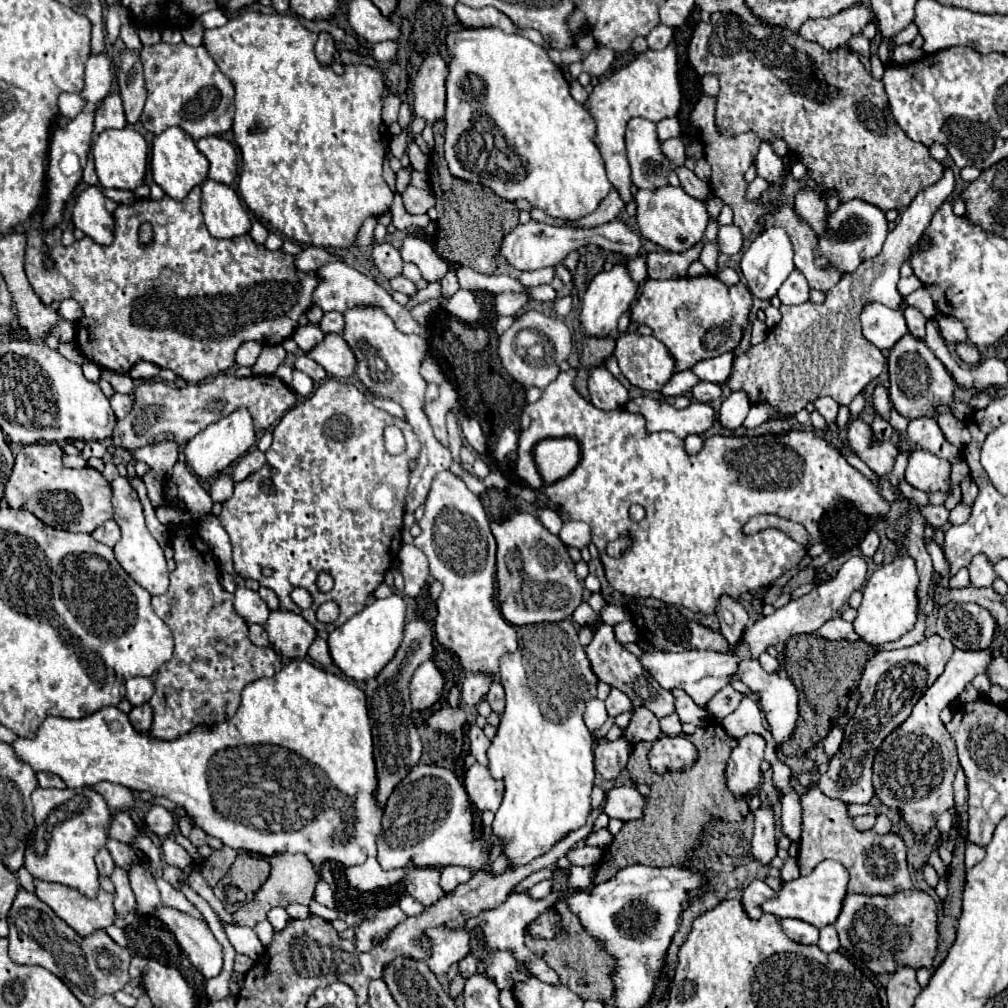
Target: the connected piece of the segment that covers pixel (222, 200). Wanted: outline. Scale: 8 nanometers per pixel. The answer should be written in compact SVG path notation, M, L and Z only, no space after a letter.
M206 180L200 188L204 224L214 238L234 238L250 230L248 212L230 186Z

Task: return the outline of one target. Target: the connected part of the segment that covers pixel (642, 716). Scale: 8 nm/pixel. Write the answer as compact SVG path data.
M644 706L636 708L632 712L632 718L630 718L630 724L626 728L626 738L628 742L632 744L638 744L638 742L654 742L660 738L660 724L658 724L658 718Z

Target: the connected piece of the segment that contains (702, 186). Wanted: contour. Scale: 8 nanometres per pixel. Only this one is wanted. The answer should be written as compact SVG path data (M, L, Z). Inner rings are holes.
M680 166L676 172L678 172L678 178L680 178L680 186L682 186L682 190L684 190L686 194L694 196L696 200L706 202L706 198L708 198L708 194L710 194L710 186L708 186L708 182L700 180L700 178L698 178L692 170L688 170L686 166Z

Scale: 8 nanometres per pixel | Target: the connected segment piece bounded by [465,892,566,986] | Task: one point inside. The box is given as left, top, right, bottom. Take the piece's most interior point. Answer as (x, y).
(504, 926)

